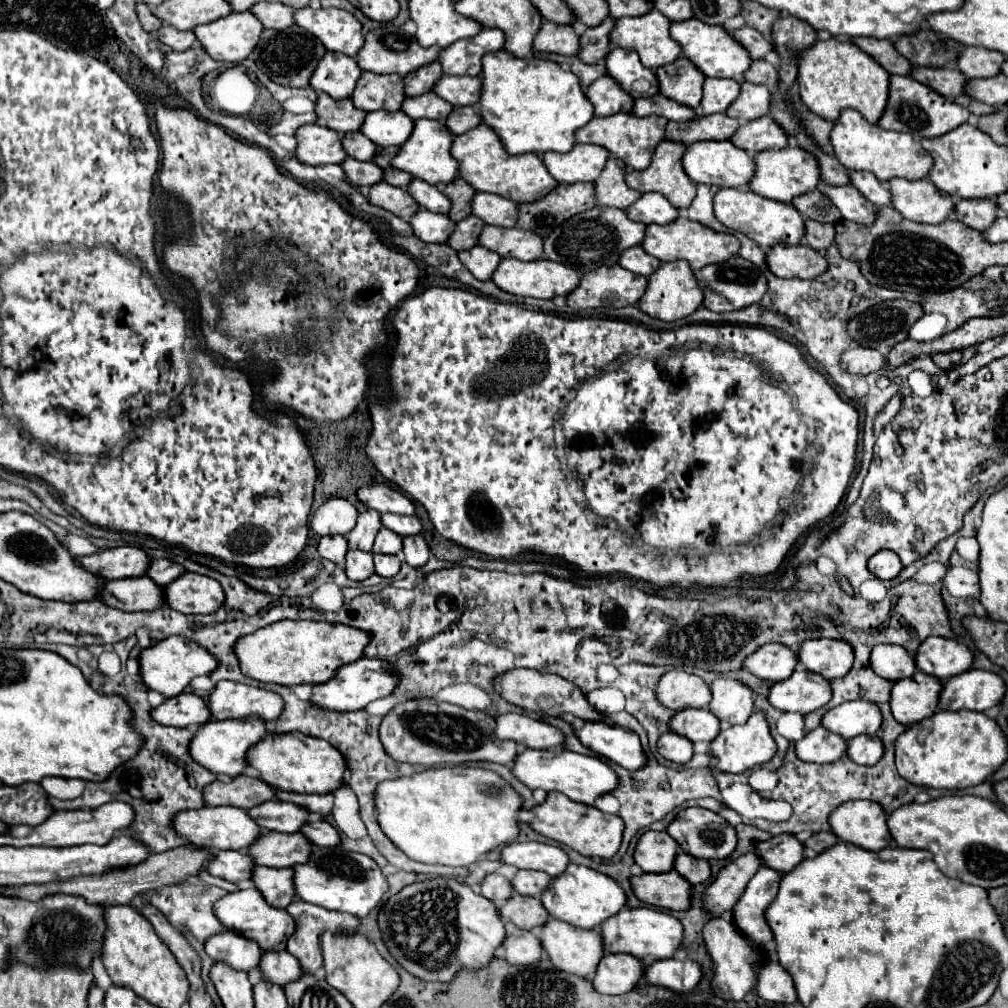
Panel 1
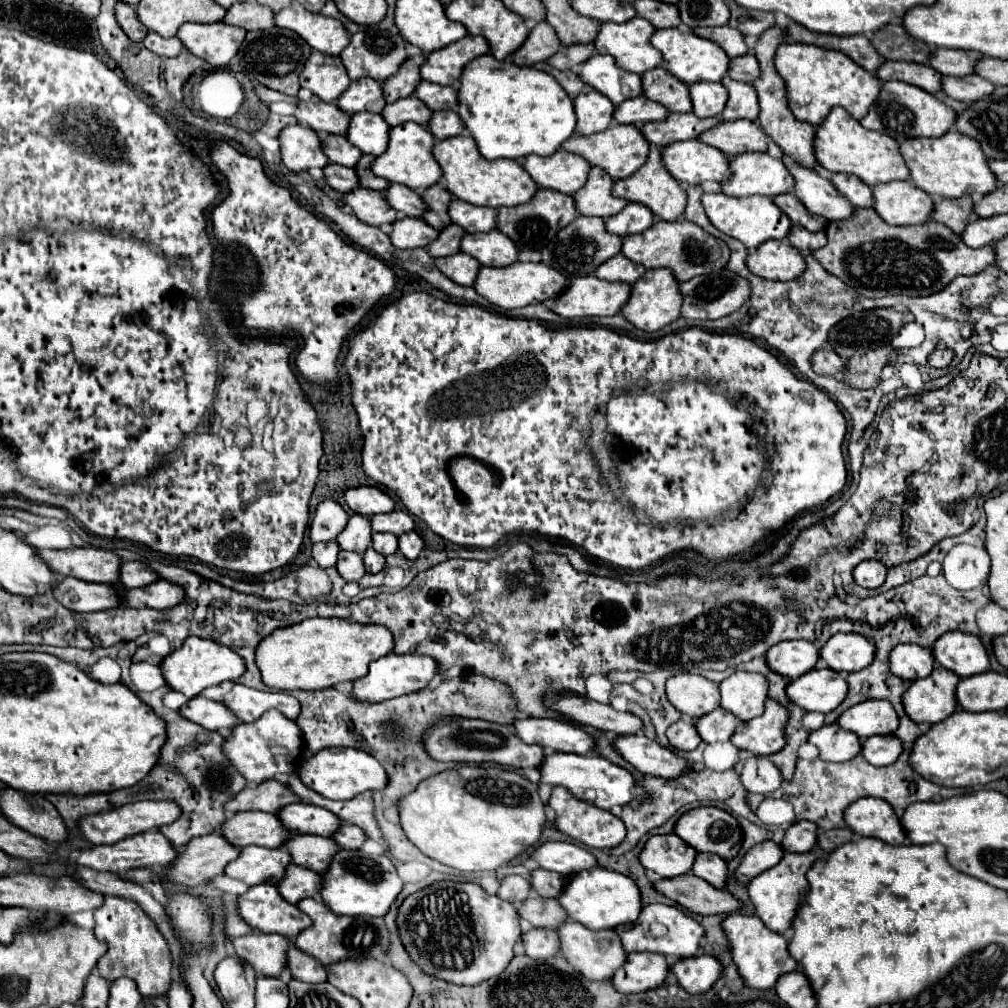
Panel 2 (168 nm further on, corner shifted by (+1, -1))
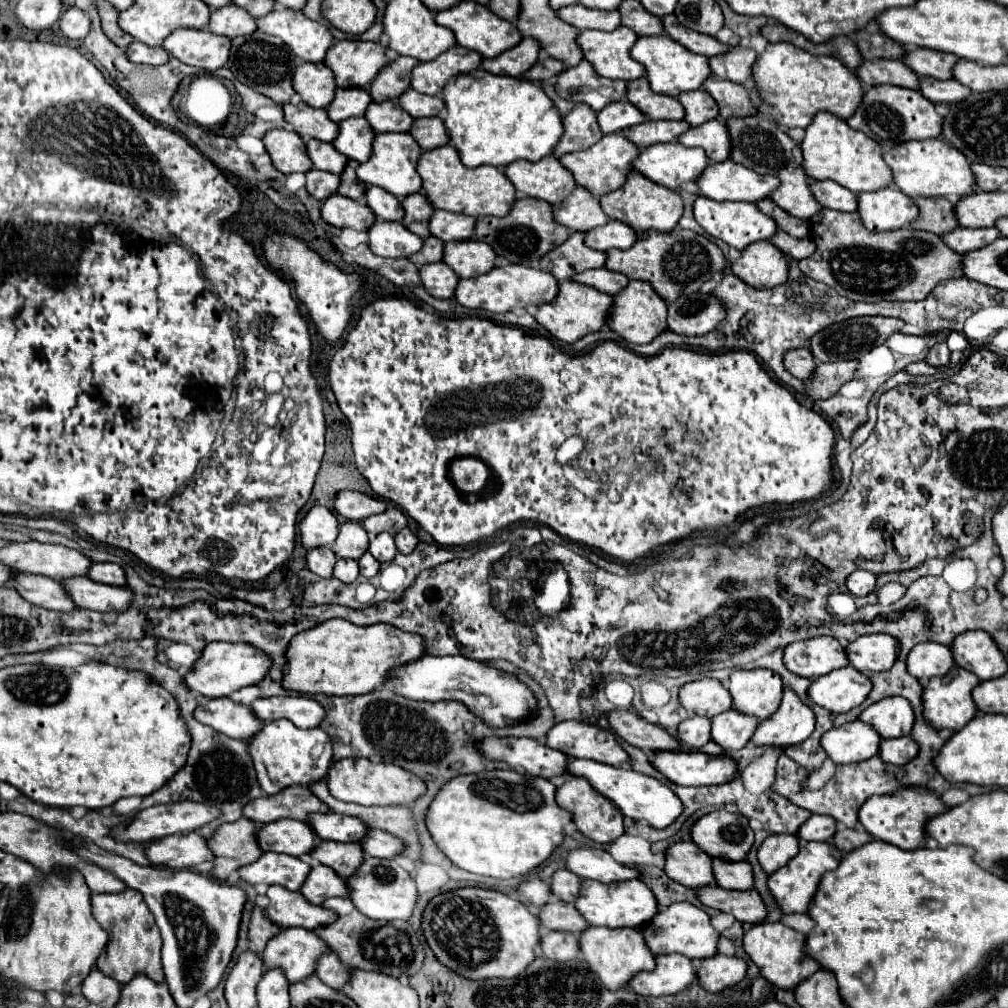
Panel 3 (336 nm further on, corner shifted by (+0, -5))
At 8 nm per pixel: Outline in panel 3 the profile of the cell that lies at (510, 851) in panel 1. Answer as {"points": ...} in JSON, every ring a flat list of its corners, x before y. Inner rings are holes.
{"points":[[573,849,567,855,567,869,579,875,581,879,593,879,599,883,619,883,637,879,641,875,639,869,617,863,603,849]]}

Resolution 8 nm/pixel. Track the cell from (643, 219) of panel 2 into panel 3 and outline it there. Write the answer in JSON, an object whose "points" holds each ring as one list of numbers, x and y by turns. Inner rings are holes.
{"points":[[609,221,603,227,591,229,585,233,585,245,597,251,609,251,609,249,629,249,635,241,637,233,629,229,629,225,621,225,617,221]]}

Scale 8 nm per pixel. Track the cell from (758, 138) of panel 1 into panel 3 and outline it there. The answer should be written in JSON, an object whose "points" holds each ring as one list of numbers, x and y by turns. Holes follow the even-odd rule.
{"points":[[719,119,685,131,677,141,687,147,705,149,709,163,719,163,729,157,729,137,725,137,725,123]]}

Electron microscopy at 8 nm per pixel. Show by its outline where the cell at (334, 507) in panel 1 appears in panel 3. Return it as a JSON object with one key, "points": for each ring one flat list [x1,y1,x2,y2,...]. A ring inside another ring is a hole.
{"points":[[315,505,309,509,307,517,299,523,299,535,301,535,301,545,305,549,321,547,321,545,331,545,339,533,339,521,335,513,327,507]]}

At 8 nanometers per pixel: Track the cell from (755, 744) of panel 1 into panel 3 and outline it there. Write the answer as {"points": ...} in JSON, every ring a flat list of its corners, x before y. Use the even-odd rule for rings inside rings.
{"points":[[789,687,783,691,783,703,773,717,759,723,757,733,753,735,755,745,799,745,805,741,815,729,815,713,809,705,805,705,797,693]]}

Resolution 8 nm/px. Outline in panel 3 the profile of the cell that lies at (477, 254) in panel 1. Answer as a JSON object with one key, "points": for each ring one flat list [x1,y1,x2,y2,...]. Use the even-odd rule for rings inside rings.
{"points":[[443,261,433,265,423,265,419,269,419,279,425,291,435,299,451,299,453,289,457,287,459,281,459,277]]}

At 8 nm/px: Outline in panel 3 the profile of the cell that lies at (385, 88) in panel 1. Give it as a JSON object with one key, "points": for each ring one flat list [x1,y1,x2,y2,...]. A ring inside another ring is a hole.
{"points":[[353,87,353,89,337,89,335,99,327,105,327,115,331,121,341,123,343,119,349,117,361,117,371,103,371,97,367,89]]}

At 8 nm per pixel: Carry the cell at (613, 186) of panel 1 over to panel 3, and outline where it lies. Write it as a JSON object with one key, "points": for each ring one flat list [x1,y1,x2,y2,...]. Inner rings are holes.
{"points":[[575,189,561,205,553,207,553,219,559,225,565,225,573,231,589,231,593,227,609,223,609,217,601,213,601,205,597,197,589,197,583,193,585,189]]}

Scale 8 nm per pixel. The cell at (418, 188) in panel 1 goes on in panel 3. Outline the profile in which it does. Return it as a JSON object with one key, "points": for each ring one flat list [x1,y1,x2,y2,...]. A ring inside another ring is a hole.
{"points":[[377,187,365,189,365,203,375,213,375,217,381,217,383,221,401,221,401,207,399,201]]}

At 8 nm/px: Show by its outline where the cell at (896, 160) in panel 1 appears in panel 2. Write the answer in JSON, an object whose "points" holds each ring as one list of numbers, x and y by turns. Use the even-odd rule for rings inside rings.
{"points":[[834,107,826,121,816,129,816,159,818,163,832,173,852,173,858,175,866,185,874,187,876,183,888,183,894,179,908,179,910,169,900,153,900,145,876,131,864,129,846,109]]}

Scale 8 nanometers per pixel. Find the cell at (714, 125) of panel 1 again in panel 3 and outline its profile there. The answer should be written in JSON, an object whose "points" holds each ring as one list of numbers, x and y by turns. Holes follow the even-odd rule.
{"points":[[645,121,641,125,629,127,623,131,623,135,635,143,639,149,645,149,655,143,671,143,677,141,681,133,691,129,687,121]]}

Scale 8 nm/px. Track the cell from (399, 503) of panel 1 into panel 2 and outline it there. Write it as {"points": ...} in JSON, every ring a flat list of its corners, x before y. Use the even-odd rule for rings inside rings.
{"points":[[356,487,344,493,346,505,360,515,372,517,376,513,392,513,396,509,394,499,378,487]]}

